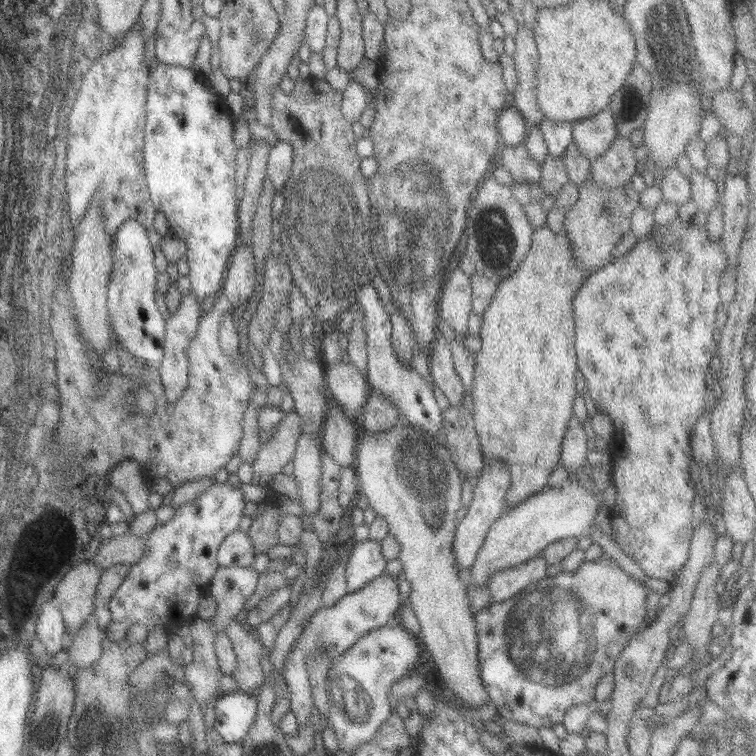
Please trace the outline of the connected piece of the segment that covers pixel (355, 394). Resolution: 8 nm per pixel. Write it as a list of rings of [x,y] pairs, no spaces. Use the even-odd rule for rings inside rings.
[[[342,361],[327,365],[324,374],[329,398],[335,401],[337,407],[341,407],[345,415],[355,418],[362,412],[360,408],[365,402],[366,395],[370,393],[363,375],[357,367]]]

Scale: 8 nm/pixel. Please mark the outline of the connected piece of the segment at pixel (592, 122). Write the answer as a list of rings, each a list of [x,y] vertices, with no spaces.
[[[606,107],[595,115],[571,123],[573,145],[579,155],[593,160],[603,154],[616,137],[615,119]]]

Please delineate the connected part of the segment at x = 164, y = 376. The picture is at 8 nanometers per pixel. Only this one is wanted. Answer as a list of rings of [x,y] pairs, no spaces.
[[[190,290],[187,291],[187,293],[181,295],[175,311],[169,313],[169,317],[165,320],[165,325],[163,325],[163,359],[159,361],[157,378],[160,380],[162,398],[165,398],[167,403],[175,403],[187,386],[187,349],[189,349],[189,341],[195,337],[199,315],[202,312],[199,304],[200,302],[195,300],[195,295]]]

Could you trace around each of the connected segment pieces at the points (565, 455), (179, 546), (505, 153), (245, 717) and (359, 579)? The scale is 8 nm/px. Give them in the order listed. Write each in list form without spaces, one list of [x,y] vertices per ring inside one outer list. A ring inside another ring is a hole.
[[[571,416],[567,422],[567,428],[560,445],[558,465],[562,466],[565,471],[583,468],[586,465],[587,434],[583,430],[581,422]]]
[[[214,482],[197,498],[181,504],[171,520],[149,532],[143,554],[128,566],[123,582],[109,598],[111,621],[128,618],[130,624],[144,624],[147,634],[157,627],[170,634],[174,626],[198,622],[197,604],[218,567],[216,550],[227,534],[237,530],[244,504],[239,489]]]
[[[503,146],[501,156],[494,163],[494,170],[506,170],[515,183],[535,183],[539,186],[539,163],[531,160],[524,146]]]
[[[233,691],[221,694],[214,704],[213,730],[226,744],[241,743],[256,714],[256,699]]]
[[[367,538],[364,541],[355,542],[344,568],[347,593],[359,590],[373,578],[381,575],[385,564],[377,541]]]

